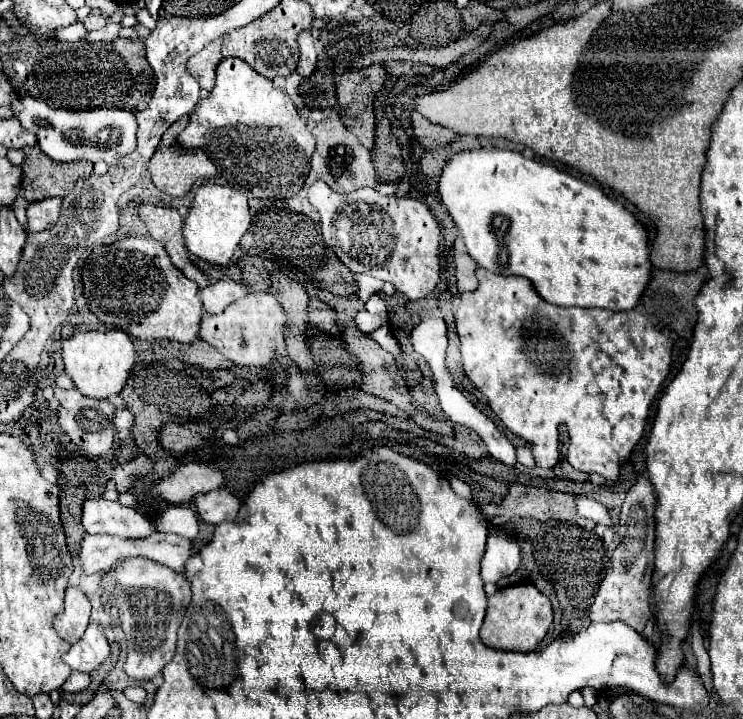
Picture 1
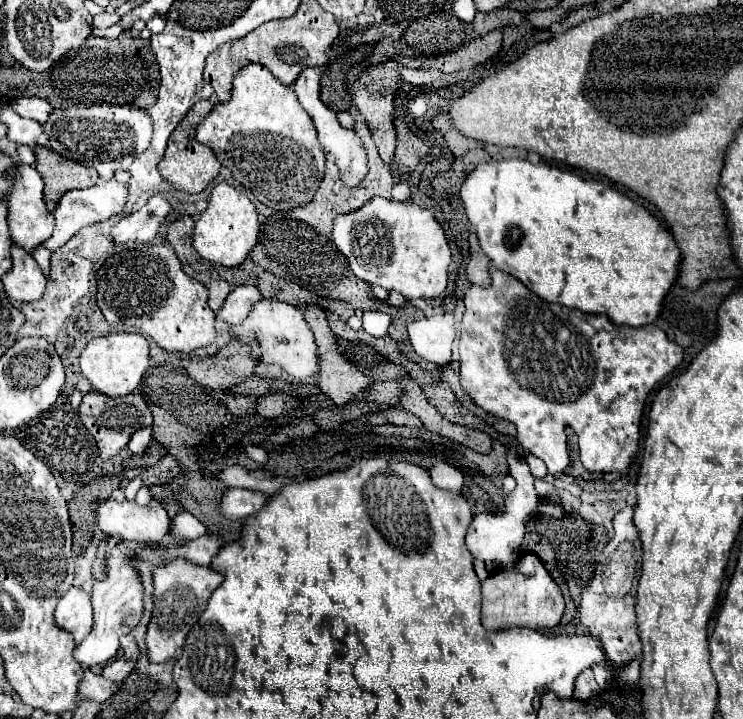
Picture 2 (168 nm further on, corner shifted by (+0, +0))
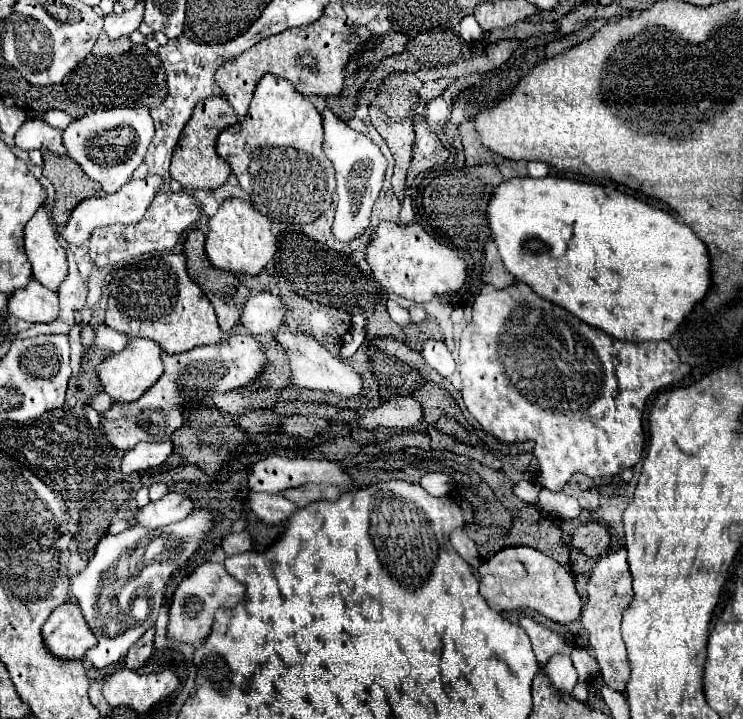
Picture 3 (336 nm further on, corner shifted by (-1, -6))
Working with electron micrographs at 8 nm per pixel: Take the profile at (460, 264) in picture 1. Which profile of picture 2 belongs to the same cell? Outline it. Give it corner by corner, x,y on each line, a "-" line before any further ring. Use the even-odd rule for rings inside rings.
475,235
469,237
469,263
467,263
465,273
467,273
469,283
473,283
473,285
487,287
491,283
491,279
489,279
489,259
479,249
479,243
477,243

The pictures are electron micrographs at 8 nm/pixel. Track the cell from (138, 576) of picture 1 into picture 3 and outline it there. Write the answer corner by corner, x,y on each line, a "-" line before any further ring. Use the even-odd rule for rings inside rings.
202,563
196,567
192,575
188,575
176,589
170,605
170,623
168,623
168,637
174,641
186,641
192,645
204,643
204,637
212,631
214,613
218,609
228,609
236,605
244,597
244,585
236,581
224,565
220,563

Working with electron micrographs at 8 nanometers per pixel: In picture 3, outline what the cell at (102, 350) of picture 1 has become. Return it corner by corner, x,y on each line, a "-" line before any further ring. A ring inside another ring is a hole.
130,339
120,353
110,355
104,363
100,363
100,381
104,385
104,391
114,401
136,401
160,379
162,371
164,365
160,345
152,339

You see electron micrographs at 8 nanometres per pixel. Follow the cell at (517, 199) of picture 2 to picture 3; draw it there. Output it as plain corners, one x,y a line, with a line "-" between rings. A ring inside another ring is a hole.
544,177
544,179
512,179
502,183
490,203
488,203
488,223
490,231
494,235
494,241
498,245
500,257
506,265
506,269
516,277
516,281
528,283
540,297
546,297
554,305
564,307
566,311
572,311
580,321
586,325
594,325
596,329
620,339
620,341
632,341
632,343
642,343
642,341
668,341
672,333
684,323
684,319
694,311
694,307
708,295
708,285
712,285
712,273
710,273
710,257
708,257
708,247
704,247
704,241
688,229
682,221
678,221
672,213
656,209
628,193
622,193
614,187
602,187
596,183
584,183
584,181
570,181
570,179
560,179
560,177

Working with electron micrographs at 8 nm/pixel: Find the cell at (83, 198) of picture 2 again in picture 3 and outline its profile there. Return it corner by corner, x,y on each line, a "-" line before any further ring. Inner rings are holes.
148,175
146,179
132,179
128,181
118,193
114,195
106,195
106,197
92,197
86,199
82,203
76,205
76,209
72,211
68,225
62,229
62,237
72,243
72,245
82,245
90,233
96,227
102,225
114,225
114,223
138,223
144,213
148,211
148,205
154,201
154,197
164,189
164,179
160,175

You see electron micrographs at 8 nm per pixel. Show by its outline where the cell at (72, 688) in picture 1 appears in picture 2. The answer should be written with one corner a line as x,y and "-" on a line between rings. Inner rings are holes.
91,669
83,671
83,679
79,683
79,697
103,703
105,699
109,699
113,693
117,691
117,685
103,679
101,675
93,675

